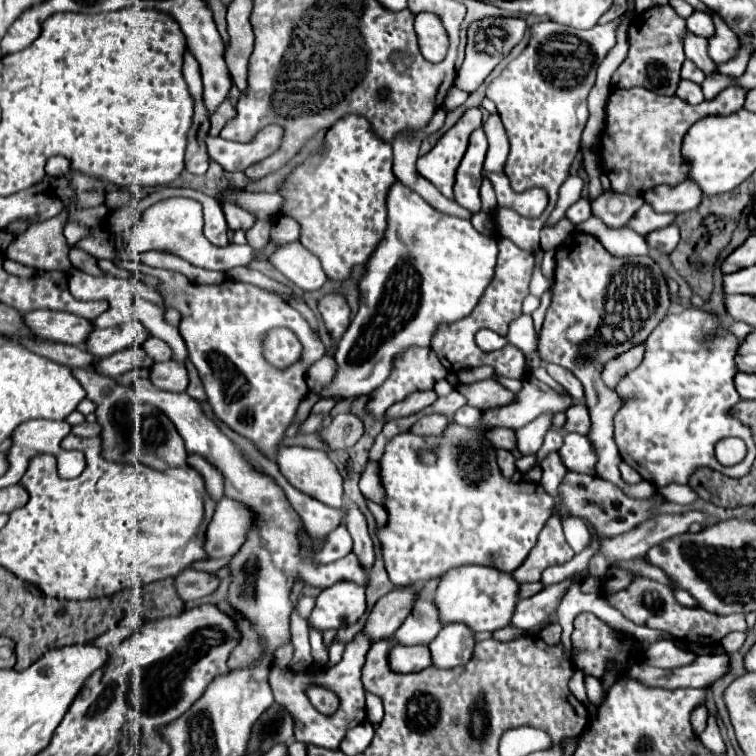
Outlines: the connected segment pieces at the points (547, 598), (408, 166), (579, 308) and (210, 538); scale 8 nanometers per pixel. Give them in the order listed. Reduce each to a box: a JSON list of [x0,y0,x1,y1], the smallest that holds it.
[[511,578,573,632],[391,108,471,218],[537,231,671,498],[203,498,253,560]]

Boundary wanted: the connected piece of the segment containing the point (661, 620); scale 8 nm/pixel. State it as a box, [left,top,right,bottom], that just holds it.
[603,578,745,644]

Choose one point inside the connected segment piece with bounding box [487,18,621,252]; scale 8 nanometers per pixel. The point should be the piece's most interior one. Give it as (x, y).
(541, 96)

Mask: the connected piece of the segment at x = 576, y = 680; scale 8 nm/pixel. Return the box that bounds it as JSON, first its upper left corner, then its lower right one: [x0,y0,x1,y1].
[569,672,591,706]

